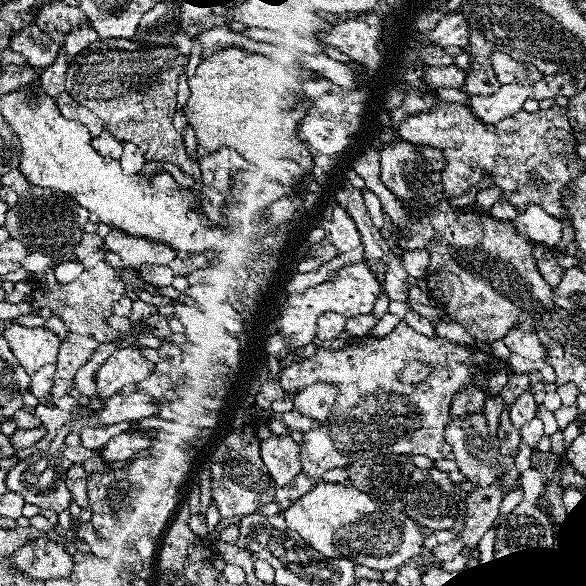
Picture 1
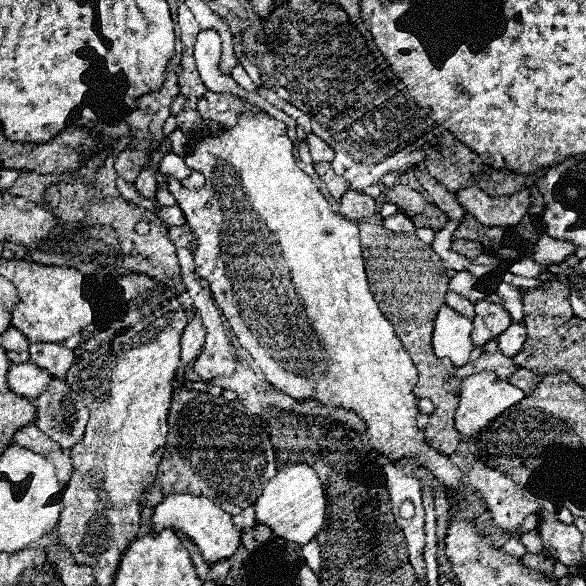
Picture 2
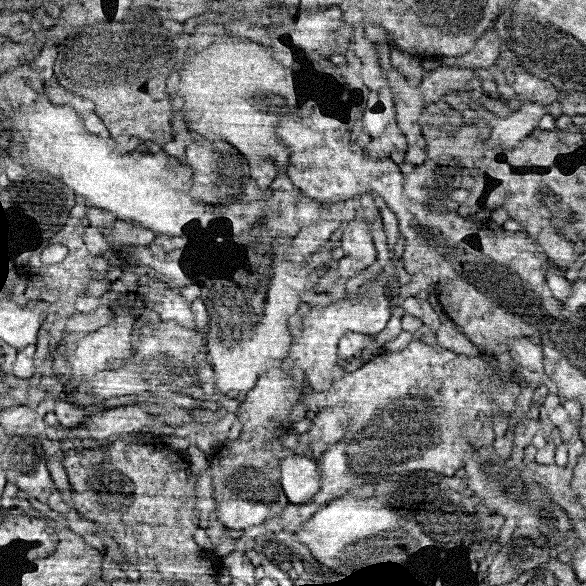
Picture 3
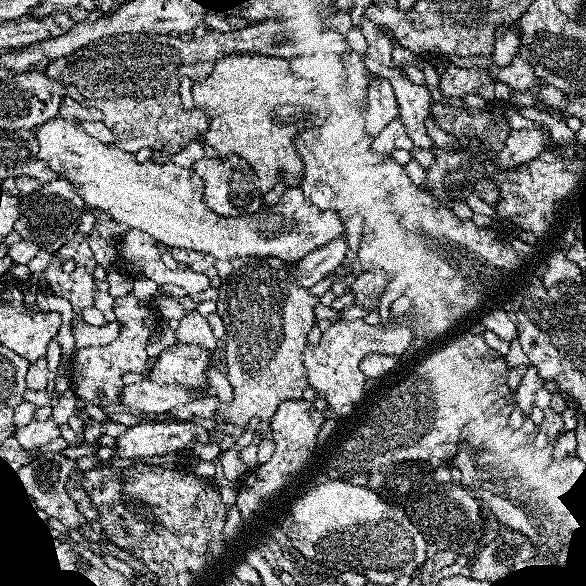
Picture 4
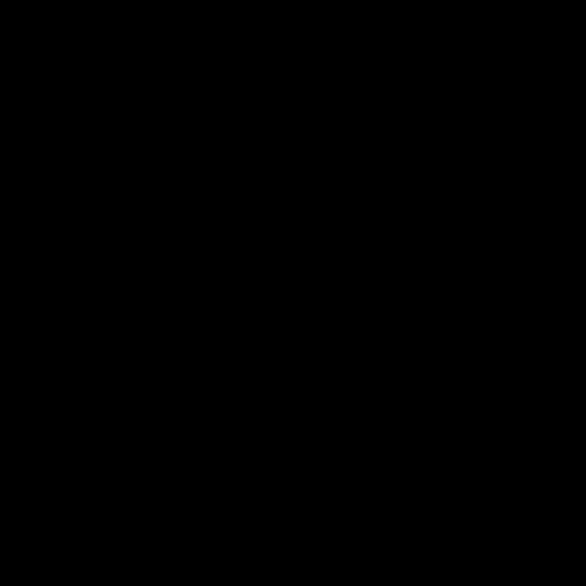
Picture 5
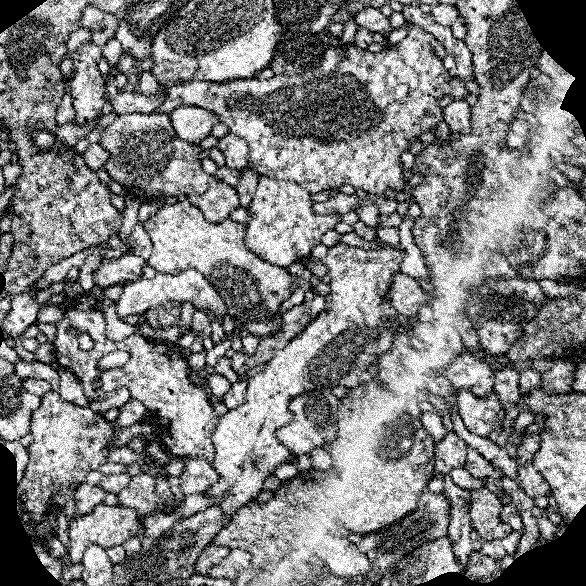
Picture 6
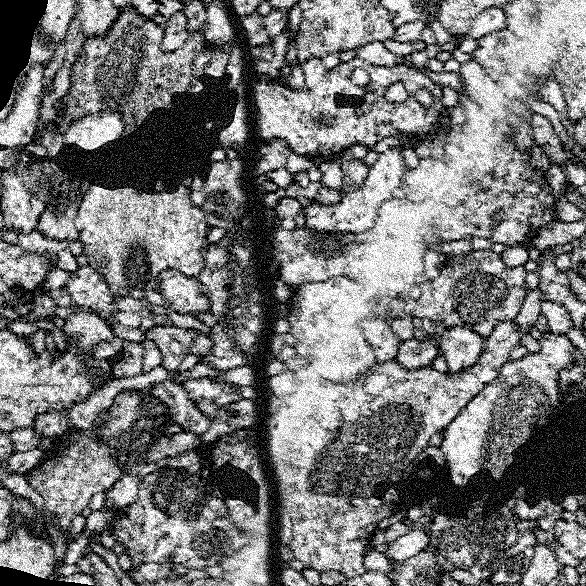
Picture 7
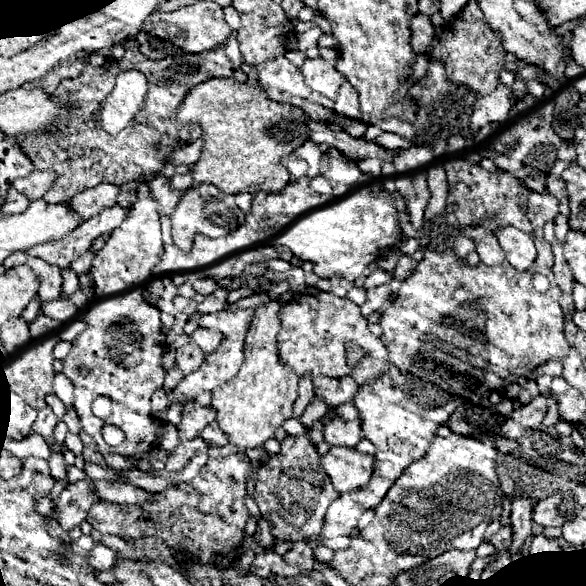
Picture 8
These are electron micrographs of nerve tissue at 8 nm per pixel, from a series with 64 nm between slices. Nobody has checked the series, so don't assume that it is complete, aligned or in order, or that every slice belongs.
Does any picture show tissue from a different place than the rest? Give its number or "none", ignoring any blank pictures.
2

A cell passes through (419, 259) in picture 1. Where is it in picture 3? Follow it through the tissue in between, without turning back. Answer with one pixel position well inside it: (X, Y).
(419, 282)

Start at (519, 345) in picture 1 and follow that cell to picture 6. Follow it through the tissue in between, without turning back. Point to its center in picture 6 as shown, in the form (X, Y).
(456, 115)

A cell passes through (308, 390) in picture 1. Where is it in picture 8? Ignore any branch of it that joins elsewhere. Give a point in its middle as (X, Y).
(346, 428)

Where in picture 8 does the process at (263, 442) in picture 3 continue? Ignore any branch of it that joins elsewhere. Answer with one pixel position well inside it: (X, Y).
(292, 490)

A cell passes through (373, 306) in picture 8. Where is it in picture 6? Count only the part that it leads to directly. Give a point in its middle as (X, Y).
(342, 202)

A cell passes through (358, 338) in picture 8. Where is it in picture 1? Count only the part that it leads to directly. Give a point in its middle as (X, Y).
(352, 294)

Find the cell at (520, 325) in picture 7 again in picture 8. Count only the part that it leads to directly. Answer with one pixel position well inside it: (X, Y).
(304, 552)

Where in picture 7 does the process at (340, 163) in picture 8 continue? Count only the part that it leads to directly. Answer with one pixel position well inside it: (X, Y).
(202, 347)

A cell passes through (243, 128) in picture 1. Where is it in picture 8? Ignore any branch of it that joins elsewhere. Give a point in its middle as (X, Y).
(245, 133)

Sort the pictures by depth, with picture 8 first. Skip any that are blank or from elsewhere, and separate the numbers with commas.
8, 7, 6, 4, 3, 1

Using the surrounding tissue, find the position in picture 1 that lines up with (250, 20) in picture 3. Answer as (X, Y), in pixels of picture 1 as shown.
(267, 38)

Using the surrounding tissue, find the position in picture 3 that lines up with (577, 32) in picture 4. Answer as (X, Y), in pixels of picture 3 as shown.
(563, 23)

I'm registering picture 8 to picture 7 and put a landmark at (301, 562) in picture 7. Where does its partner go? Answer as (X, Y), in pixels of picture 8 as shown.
(548, 296)

